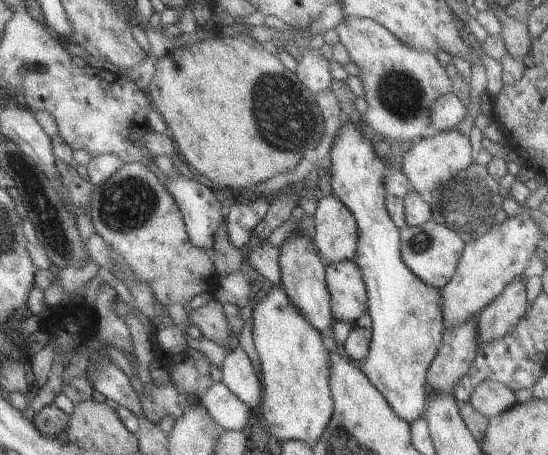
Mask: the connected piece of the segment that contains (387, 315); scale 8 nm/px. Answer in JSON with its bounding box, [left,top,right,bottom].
[323,119,444,425]

